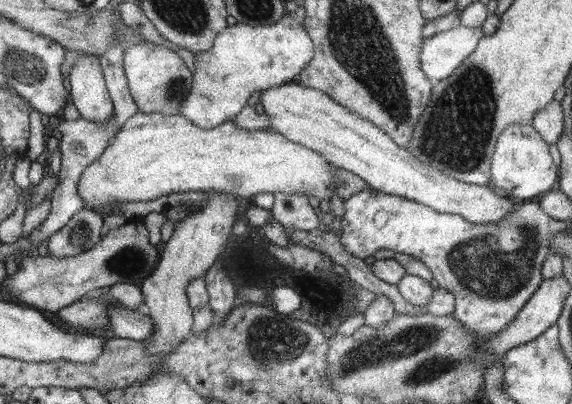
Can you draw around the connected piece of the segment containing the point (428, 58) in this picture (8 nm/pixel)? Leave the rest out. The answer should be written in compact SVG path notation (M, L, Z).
M458 25L444 32L423 39L419 54L423 73L433 82L448 78L448 75L475 48L483 36L479 28Z

